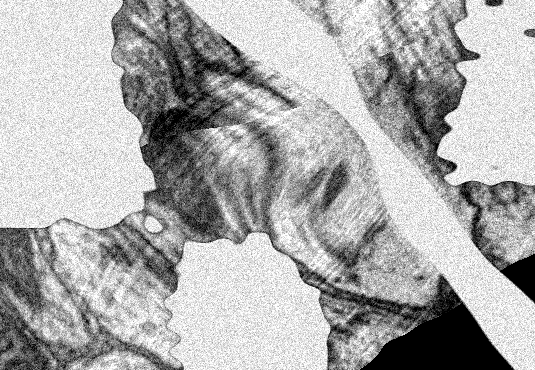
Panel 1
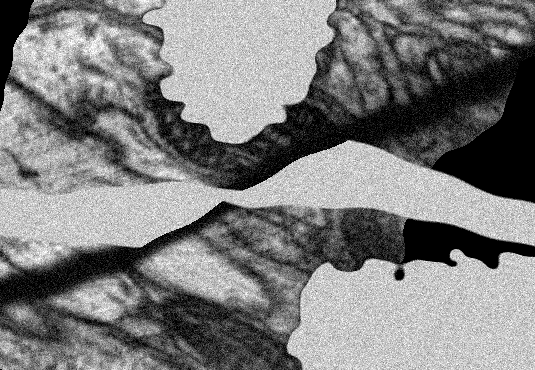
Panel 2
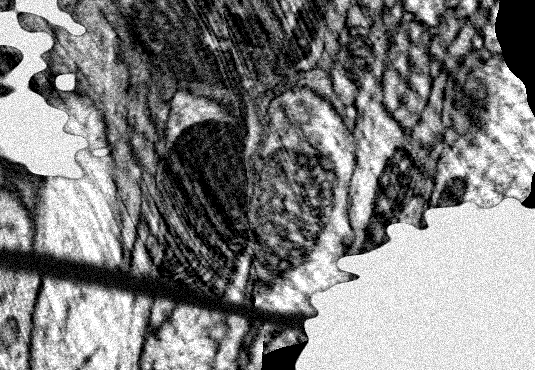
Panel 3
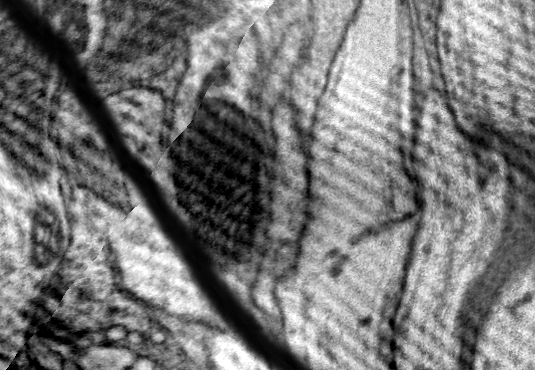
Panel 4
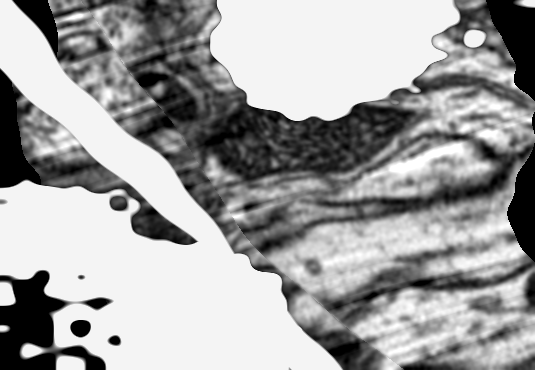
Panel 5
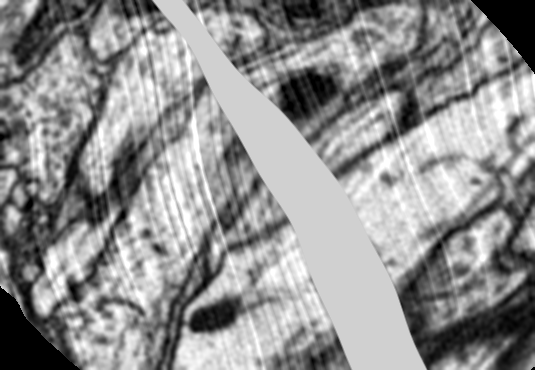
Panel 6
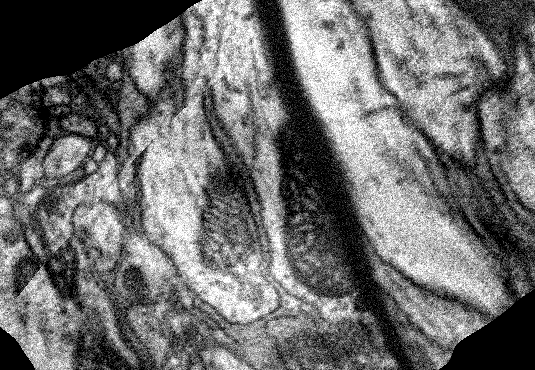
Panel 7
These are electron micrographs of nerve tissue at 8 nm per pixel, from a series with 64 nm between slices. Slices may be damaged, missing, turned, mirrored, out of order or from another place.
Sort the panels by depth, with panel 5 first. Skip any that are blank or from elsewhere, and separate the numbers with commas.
5, 2, 3, 7, 4, 1, 6

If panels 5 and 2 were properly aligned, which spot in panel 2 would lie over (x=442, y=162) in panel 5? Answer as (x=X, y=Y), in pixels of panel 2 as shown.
(x=98, y=130)

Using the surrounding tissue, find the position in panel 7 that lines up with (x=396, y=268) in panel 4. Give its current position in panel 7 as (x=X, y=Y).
(x=367, y=67)

